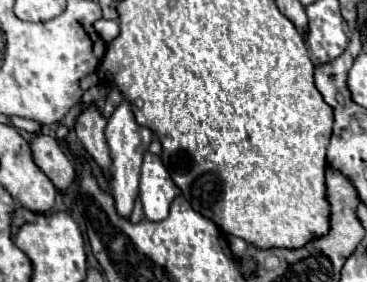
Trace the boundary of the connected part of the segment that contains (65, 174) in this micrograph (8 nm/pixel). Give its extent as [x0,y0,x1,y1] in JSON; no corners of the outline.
[28,134,76,190]

